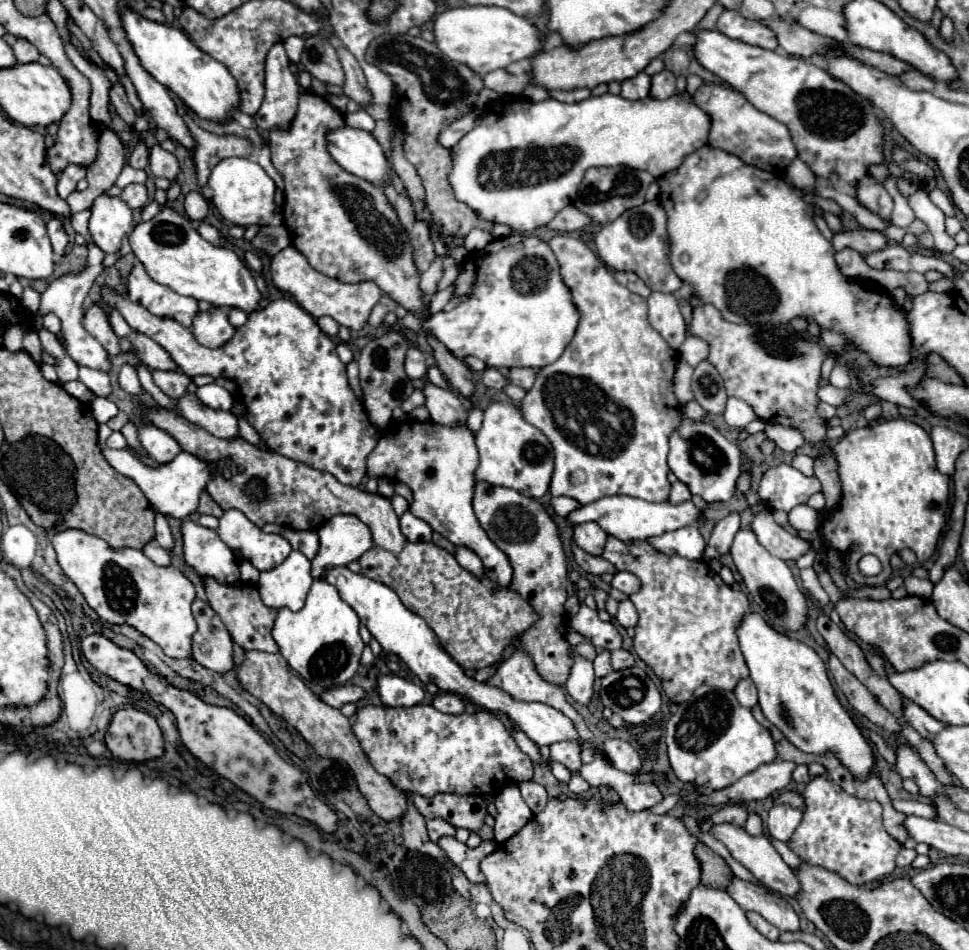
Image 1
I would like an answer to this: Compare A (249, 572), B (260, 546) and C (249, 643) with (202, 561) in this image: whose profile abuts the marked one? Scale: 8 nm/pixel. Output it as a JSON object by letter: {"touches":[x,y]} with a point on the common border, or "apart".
{"A":{"touches":[239,571]},"B":{"touches":[224,541]},"C":{"touches":[220,581]}}

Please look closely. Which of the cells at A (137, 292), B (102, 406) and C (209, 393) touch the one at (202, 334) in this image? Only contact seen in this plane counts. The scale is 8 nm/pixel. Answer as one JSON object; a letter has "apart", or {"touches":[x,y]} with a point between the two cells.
{"A":{"touches":[193,320]},"B":"apart","C":"apart"}

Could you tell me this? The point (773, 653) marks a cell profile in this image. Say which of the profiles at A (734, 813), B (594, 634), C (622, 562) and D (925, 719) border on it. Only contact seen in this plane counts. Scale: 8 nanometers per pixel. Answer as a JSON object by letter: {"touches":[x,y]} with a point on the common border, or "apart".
{"A":"apart","B":"apart","C":{"touches":[738,641]},"D":"apart"}

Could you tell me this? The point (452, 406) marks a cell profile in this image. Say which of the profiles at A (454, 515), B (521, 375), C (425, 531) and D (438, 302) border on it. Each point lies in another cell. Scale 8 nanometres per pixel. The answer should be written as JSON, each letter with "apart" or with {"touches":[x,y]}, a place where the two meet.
{"A":{"touches":[445,424]},"B":"apart","C":"apart","D":"apart"}

